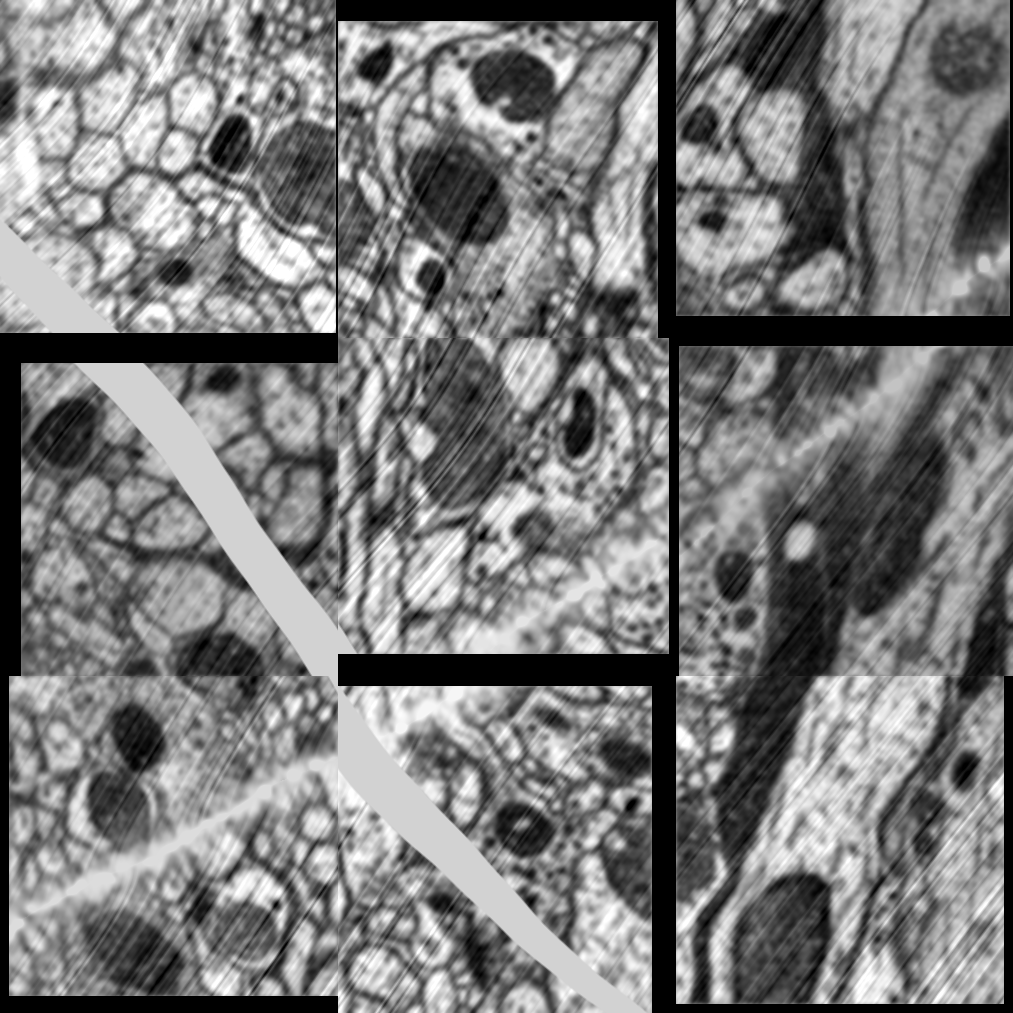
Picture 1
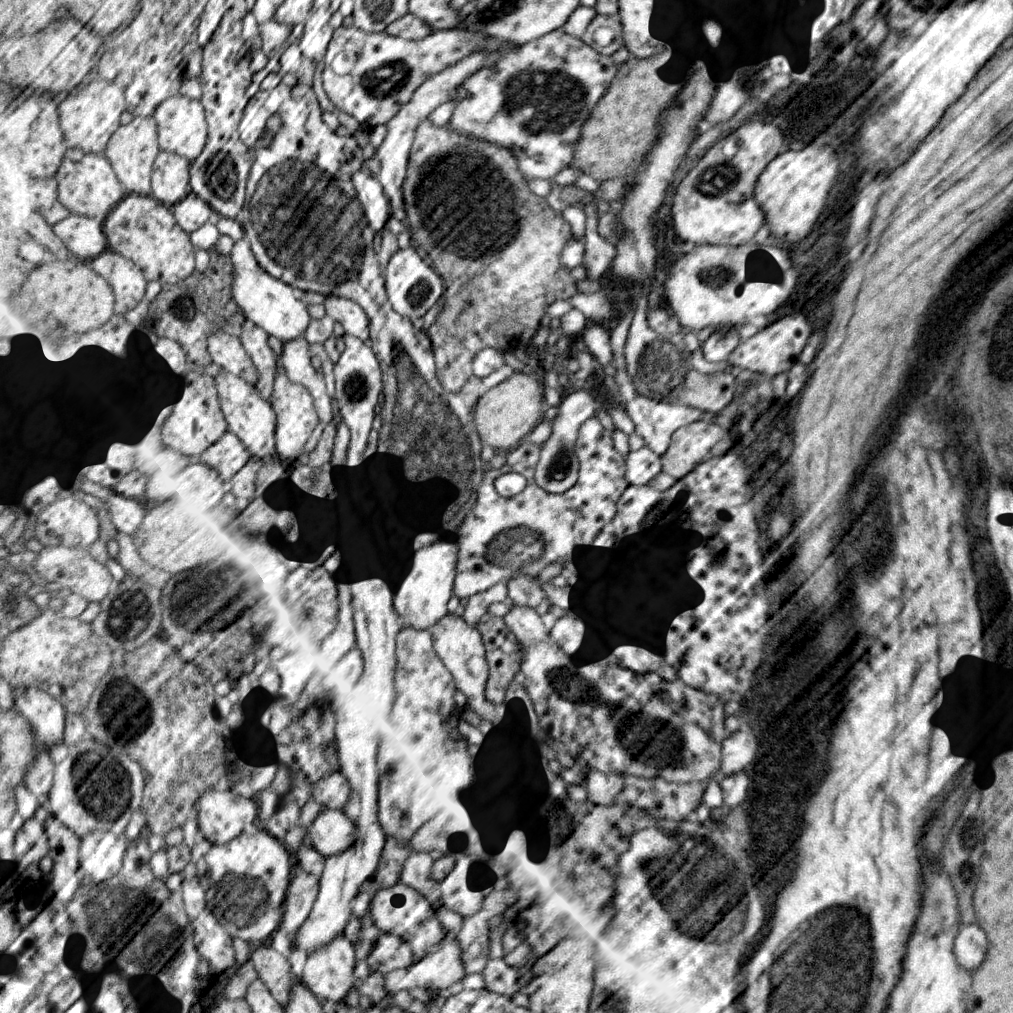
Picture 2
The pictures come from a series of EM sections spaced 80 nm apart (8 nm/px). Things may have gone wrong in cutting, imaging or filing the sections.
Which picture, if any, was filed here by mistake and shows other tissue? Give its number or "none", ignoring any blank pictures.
none

